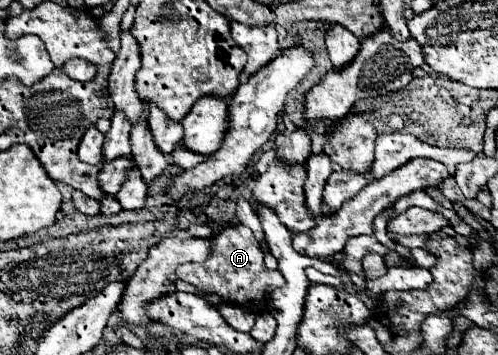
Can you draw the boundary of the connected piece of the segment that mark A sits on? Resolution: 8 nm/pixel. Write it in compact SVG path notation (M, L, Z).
M237 223L227 229L223 229L213 241L211 241L211 255L203 263L187 263L183 267L177 267L177 277L181 281L187 281L195 285L199 291L213 291L221 295L225 303L241 305L253 313L259 311L259 307L265 305L269 291L273 287L281 287L285 283L281 271L271 271L263 263L263 251L259 243L255 241L249 227Z

